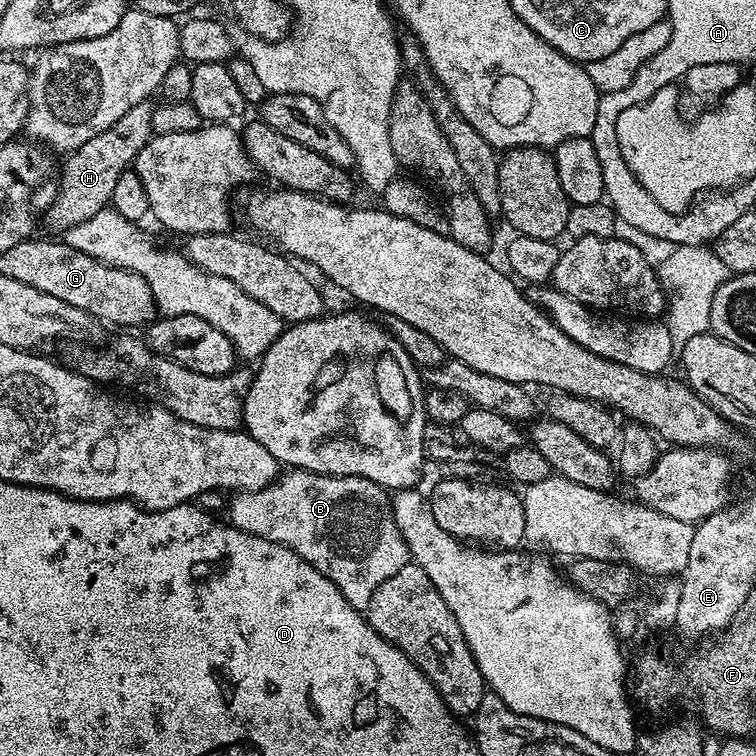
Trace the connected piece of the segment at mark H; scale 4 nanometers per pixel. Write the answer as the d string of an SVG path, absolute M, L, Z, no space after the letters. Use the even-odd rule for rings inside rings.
M147 99L138 106L126 110L126 114L122 114L122 118L114 122L114 126L90 138L90 142L82 142L82 146L78 146L75 152L65 159L68 161L62 164L62 171L58 176L56 200L48 207L46 213L46 219L57 230L78 226L78 222L86 222L86 218L94 218L94 214L109 207L118 178L122 178L122 174L133 167L136 155L154 134L153 107L153 101Z

